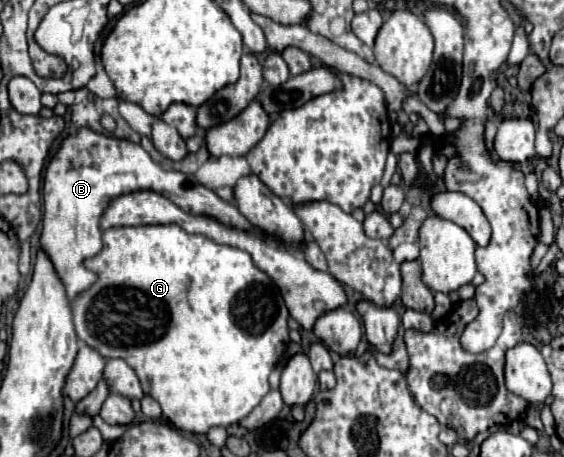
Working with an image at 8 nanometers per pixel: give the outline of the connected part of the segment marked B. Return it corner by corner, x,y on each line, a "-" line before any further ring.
83,127
75,135
67,135
61,141
61,147
49,161
43,179
41,247
53,261
57,275
63,279
69,299
73,299
97,281
97,275
83,267
83,259
95,257
101,251
99,221
109,201
119,195
143,189
161,193
187,213
209,215
225,225
239,229
253,229
233,203
223,201
215,195
215,191
195,183
195,179
187,173
163,171
141,145
111,135
95,133

